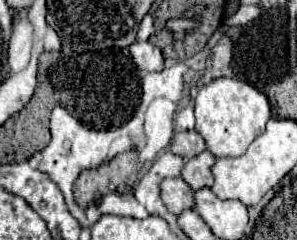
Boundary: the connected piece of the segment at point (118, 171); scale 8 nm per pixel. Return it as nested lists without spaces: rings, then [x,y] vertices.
[[[137,149],[119,153],[113,159],[101,163],[99,167],[81,171],[73,187],[75,199],[79,205],[87,207],[93,201],[99,201],[105,191],[127,193],[131,185],[135,185],[135,181],[139,179],[137,173],[139,173]]]

